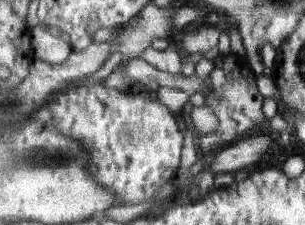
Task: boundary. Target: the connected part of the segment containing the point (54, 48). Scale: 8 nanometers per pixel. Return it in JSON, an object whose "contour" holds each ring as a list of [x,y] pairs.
{"contour":[[[42,24],[34,26],[34,50],[38,50],[38,58],[48,63],[64,63],[72,50],[70,41],[64,36],[53,36]]]}

